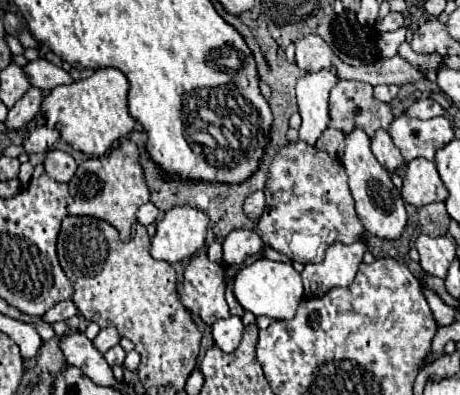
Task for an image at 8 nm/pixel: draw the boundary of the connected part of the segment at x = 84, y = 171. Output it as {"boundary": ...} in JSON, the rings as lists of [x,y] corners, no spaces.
{"boundary":[[[121,140],[117,146],[113,146],[105,156],[89,158],[79,168],[73,180],[69,182],[69,190],[73,196],[73,204],[69,204],[69,214],[77,216],[93,216],[99,220],[105,220],[113,224],[121,240],[129,240],[131,224],[137,220],[135,212],[141,204],[149,202],[149,186],[145,184],[145,174],[139,162],[139,148],[131,140]]]}

